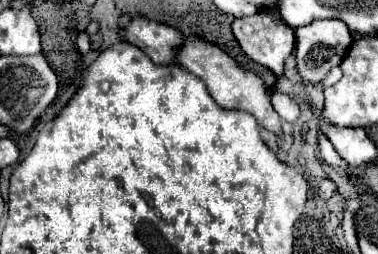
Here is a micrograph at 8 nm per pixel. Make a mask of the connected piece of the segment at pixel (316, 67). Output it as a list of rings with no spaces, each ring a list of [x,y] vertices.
[[[316,20],[310,26],[296,28],[294,34],[296,34],[296,70],[302,76],[304,86],[322,88],[326,74],[344,60],[354,40],[352,34],[348,32],[348,26],[340,20]]]

